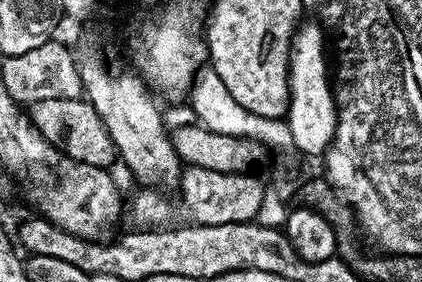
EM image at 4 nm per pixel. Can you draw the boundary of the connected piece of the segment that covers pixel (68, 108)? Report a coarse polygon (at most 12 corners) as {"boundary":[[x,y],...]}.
{"boundary":[[83,98],[31,105],[32,125],[69,160],[117,163],[116,144]]}

